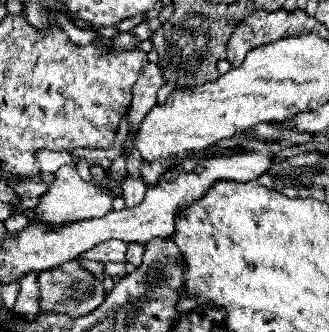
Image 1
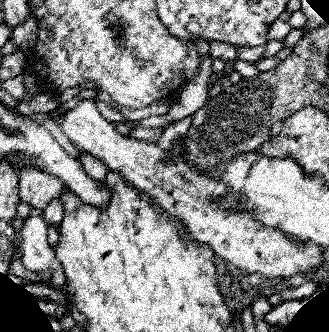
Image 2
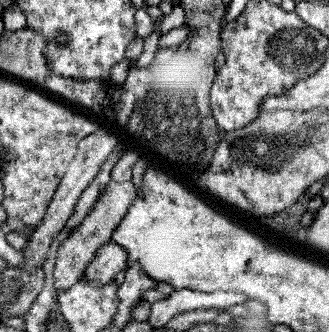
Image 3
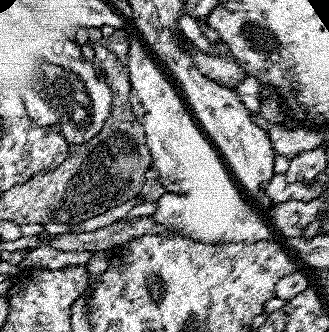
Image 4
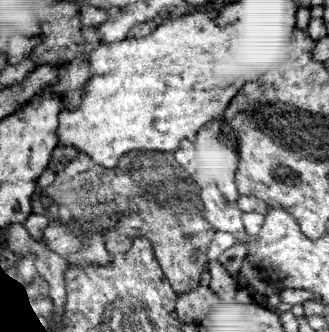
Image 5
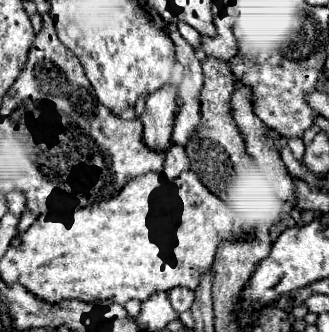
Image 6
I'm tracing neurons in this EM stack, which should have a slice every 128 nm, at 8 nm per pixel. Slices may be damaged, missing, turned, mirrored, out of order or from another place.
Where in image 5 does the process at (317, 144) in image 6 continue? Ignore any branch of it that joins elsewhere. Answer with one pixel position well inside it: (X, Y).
(33, 225)

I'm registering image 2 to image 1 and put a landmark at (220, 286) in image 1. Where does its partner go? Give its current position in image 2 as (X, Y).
(104, 281)

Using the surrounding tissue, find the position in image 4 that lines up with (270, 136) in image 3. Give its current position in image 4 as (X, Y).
(56, 106)

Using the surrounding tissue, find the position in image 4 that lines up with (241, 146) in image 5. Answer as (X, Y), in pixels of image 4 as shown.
(172, 236)

